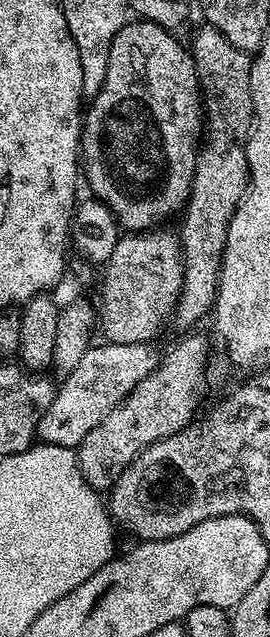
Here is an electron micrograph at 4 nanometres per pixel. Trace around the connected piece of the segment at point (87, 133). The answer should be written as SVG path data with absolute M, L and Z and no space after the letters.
M135 18L128 21L116 33L112 41L112 49L108 57L108 73L104 73L104 85L100 85L98 92L89 100L88 106L84 111L82 120L82 146L80 148L80 171L86 175L86 183L90 186L89 194L93 198L99 199L101 203L106 203L108 209L116 217L119 228L126 233L149 233L155 229L161 228L162 223L169 215L177 216L185 208L187 199L190 198L190 186L192 177L196 169L198 152L200 150L200 140L204 134L204 108L202 106L202 91L198 88L198 78L194 62L190 56L189 50L177 39L177 34L158 24L150 23L146 19Z

